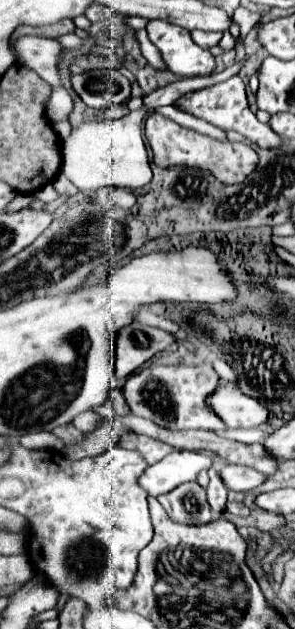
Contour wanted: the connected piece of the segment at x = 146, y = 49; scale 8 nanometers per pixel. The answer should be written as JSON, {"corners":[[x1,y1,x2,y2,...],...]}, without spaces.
{"corners":[[139,29,139,31,137,31,137,41,139,41,139,45,141,45,143,57,145,57,153,67,165,67,163,61,161,61,161,55,157,53,157,47,151,45,151,41,149,41,149,37,147,37,147,33,145,33,145,29]]}

